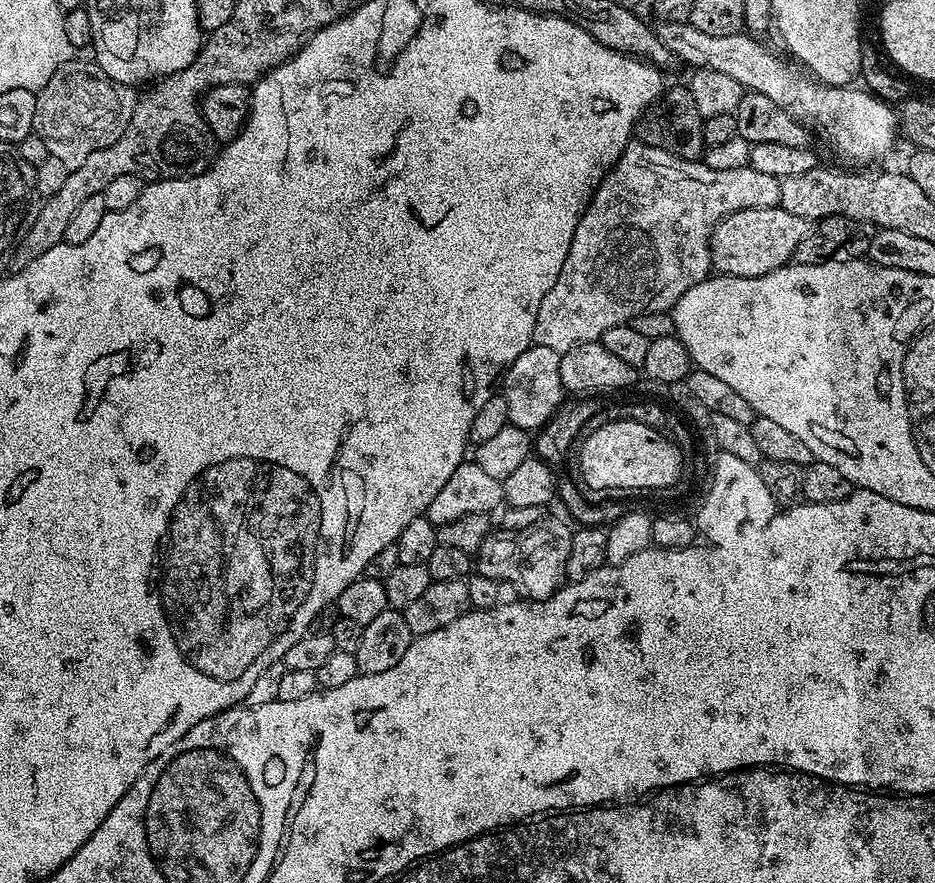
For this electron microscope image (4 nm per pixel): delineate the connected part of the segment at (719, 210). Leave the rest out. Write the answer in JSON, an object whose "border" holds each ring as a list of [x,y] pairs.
{"border":[[[629,142],[626,150],[618,158],[611,172],[607,172],[604,180],[592,193],[578,226],[574,230],[574,238],[570,242],[570,254],[566,254],[566,262],[562,262],[562,274],[558,274],[558,282],[550,286],[550,294],[542,298],[542,306],[538,306],[538,318],[534,322],[534,334],[532,343],[538,346],[550,346],[550,350],[563,354],[576,344],[590,344],[599,341],[600,335],[610,326],[618,326],[631,322],[638,314],[647,312],[668,312],[690,290],[690,286],[698,286],[698,282],[707,280],[713,271],[710,258],[710,238],[712,231],[730,214],[738,210],[750,210],[751,208],[775,208],[780,203],[780,180],[772,178],[770,174],[762,174],[753,168],[739,168],[738,170],[710,170],[700,160],[683,160],[674,154],[670,154],[661,148],[655,148],[649,144]]]}

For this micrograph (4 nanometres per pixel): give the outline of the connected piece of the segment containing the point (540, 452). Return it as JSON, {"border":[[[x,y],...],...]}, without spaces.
{"border":[[[576,398],[573,404],[561,403],[556,413],[538,429],[534,436],[534,452],[544,460],[552,473],[556,475],[556,494],[559,503],[564,503],[564,508],[577,521],[580,526],[611,526],[619,517],[623,516],[626,508],[620,502],[595,503],[589,499],[585,492],[579,489],[577,481],[572,480],[568,473],[568,452],[581,439],[582,424],[596,413],[598,404],[592,398]]]}

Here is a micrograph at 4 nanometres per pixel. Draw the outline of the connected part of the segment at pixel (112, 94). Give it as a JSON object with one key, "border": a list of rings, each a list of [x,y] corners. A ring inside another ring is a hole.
{"border":[[[75,58],[59,66],[36,97],[34,130],[46,142],[48,155],[59,158],[69,170],[82,166],[94,150],[114,146],[122,138],[138,99],[129,85],[114,82],[99,64],[88,60]]]}

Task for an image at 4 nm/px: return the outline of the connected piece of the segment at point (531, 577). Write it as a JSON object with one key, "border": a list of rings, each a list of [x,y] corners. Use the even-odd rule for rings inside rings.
{"border":[[[545,518],[540,523],[521,532],[500,534],[500,537],[490,534],[474,554],[475,571],[486,578],[498,578],[510,582],[516,587],[516,591],[521,597],[530,600],[545,600],[553,596],[566,583],[566,558],[570,558],[572,533],[573,529],[567,528],[562,521]]]}

